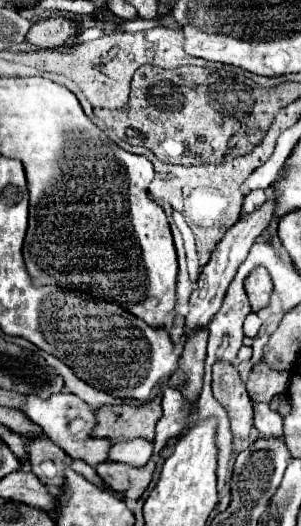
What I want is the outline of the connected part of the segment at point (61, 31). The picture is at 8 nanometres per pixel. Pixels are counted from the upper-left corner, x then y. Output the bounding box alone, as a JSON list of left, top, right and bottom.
[26,19,76,49]

